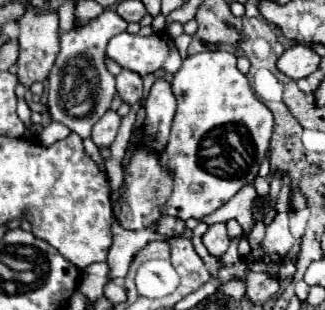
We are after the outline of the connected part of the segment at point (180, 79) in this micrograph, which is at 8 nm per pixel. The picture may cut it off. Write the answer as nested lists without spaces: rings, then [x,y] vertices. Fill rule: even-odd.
[[[205,51],[191,55],[183,61],[179,73],[173,77],[173,93],[177,99],[177,113],[171,125],[171,137],[163,153],[163,165],[171,169],[175,177],[175,189],[171,195],[171,201],[167,203],[167,209],[163,209],[163,215],[173,215],[183,221],[195,217],[203,219],[205,215],[211,215],[219,207],[223,207],[243,185],[253,183],[259,165],[265,157],[265,151],[269,149],[271,129],[273,129],[273,113],[267,109],[265,103],[261,103],[247,77],[235,67],[237,59],[233,53],[225,51]]]

